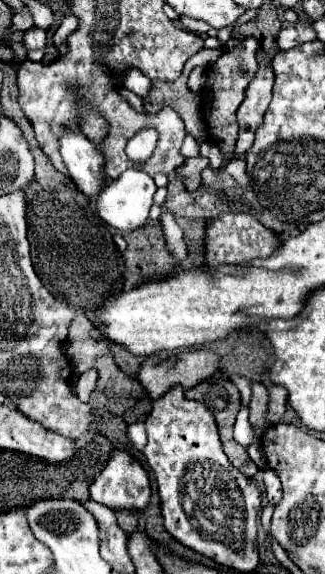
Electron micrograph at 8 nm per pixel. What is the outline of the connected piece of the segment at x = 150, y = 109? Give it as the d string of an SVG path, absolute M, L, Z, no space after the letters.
M193 59L185 65L185 73L173 83L169 81L153 81L153 91L145 99L147 113L159 113L163 107L171 107L183 119L185 131L195 137L195 141L203 141L205 137L205 123L203 123L202 106L187 87L187 77L193 69Z

